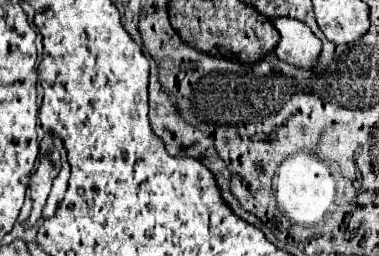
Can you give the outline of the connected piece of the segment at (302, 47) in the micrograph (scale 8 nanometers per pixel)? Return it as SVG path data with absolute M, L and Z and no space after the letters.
M283 16L273 18L271 22L281 36L275 46L277 58L295 66L313 66L321 52L321 40L301 20Z

